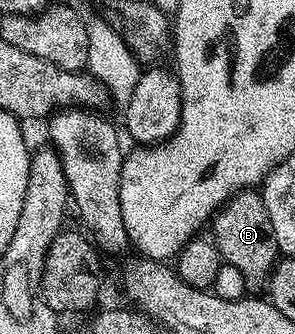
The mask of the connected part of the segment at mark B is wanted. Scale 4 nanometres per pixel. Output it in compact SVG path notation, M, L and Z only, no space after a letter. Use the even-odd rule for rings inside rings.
M253 188L238 190L213 215L211 233L215 244L219 244L222 263L242 273L246 291L264 291L269 285L273 269L277 267L279 251L275 228L271 228L271 216L267 216L267 204L263 204L260 193Z

